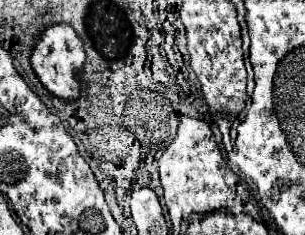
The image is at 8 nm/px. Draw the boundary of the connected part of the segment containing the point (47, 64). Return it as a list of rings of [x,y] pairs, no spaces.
[[[57,24],[57,26],[51,26],[47,28],[35,48],[33,48],[33,56],[31,56],[31,66],[37,74],[37,78],[41,80],[41,84],[51,92],[55,94],[57,98],[61,100],[77,100],[81,96],[81,82],[79,82],[79,72],[83,70],[83,64],[85,64],[85,48],[83,48],[83,42],[81,38],[77,36],[77,32],[67,26],[67,24]]]

